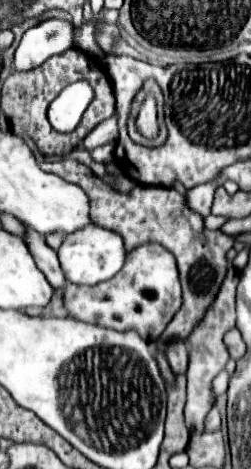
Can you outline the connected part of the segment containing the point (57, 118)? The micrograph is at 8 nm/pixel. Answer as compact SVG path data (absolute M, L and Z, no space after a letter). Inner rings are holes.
M88 81L67 85L48 108L47 116L52 127L60 133L70 133L92 103L92 97L94 89Z

